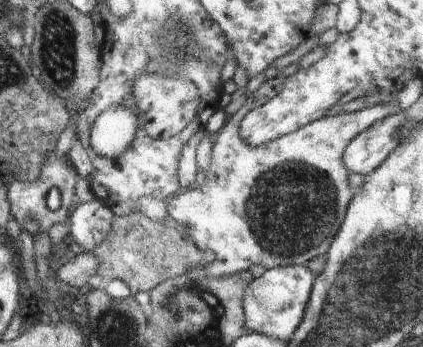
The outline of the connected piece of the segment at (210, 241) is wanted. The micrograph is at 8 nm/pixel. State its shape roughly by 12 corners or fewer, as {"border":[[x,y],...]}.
{"border":[[248,96],[212,138],[201,187],[168,215],[215,260],[191,279],[327,253],[353,191],[349,142],[396,102],[257,147]]}

